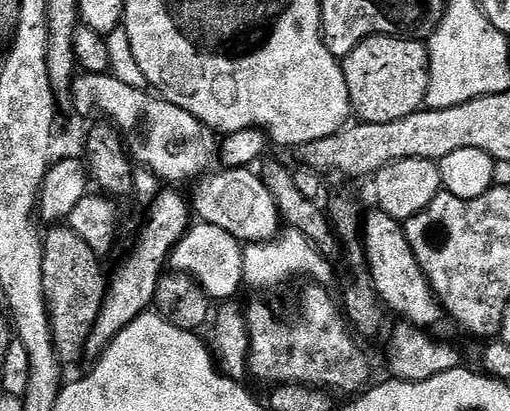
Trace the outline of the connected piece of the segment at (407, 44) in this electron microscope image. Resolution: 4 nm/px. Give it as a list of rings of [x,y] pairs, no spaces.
[[[366,38],[342,62],[350,105],[363,123],[388,124],[423,109],[430,83],[430,56],[421,41],[409,38]]]

